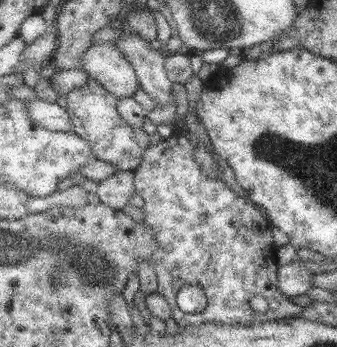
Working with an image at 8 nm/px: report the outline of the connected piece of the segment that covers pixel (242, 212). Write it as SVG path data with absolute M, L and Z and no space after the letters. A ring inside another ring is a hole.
M195 133L176 140L167 136L160 143L151 144L146 149L143 161L135 170L135 183L138 195L143 199L144 224L157 230L159 253L155 255L154 265L157 275L158 294L165 297L174 314L174 321L180 329L188 329L189 325L203 326L233 325L251 326L269 321L289 321L296 318L304 308L293 303L279 287L279 265L275 255L275 239L271 231L271 221L259 211L251 199L239 197L229 184L221 179L212 179L203 173L203 167L197 161L195 148L199 144ZM199 285L208 298L206 311L188 314L178 308L178 294L183 286ZM261 295L269 304L269 309L256 315L251 307L251 299Z

